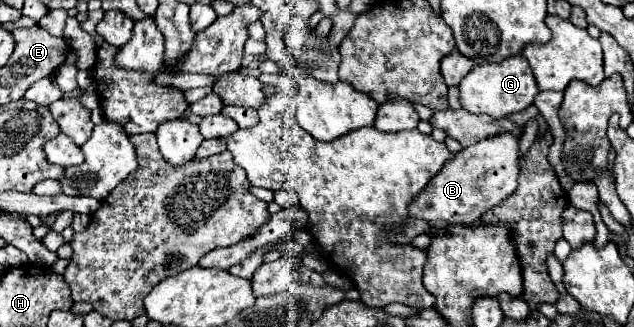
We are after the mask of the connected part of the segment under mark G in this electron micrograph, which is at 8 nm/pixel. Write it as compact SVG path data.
M523 55L509 57L503 63L487 63L487 65L473 67L459 85L459 101L465 111L475 115L485 113L495 119L503 119L511 113L523 111L525 107L533 105L537 93L539 89L537 89L533 71Z

